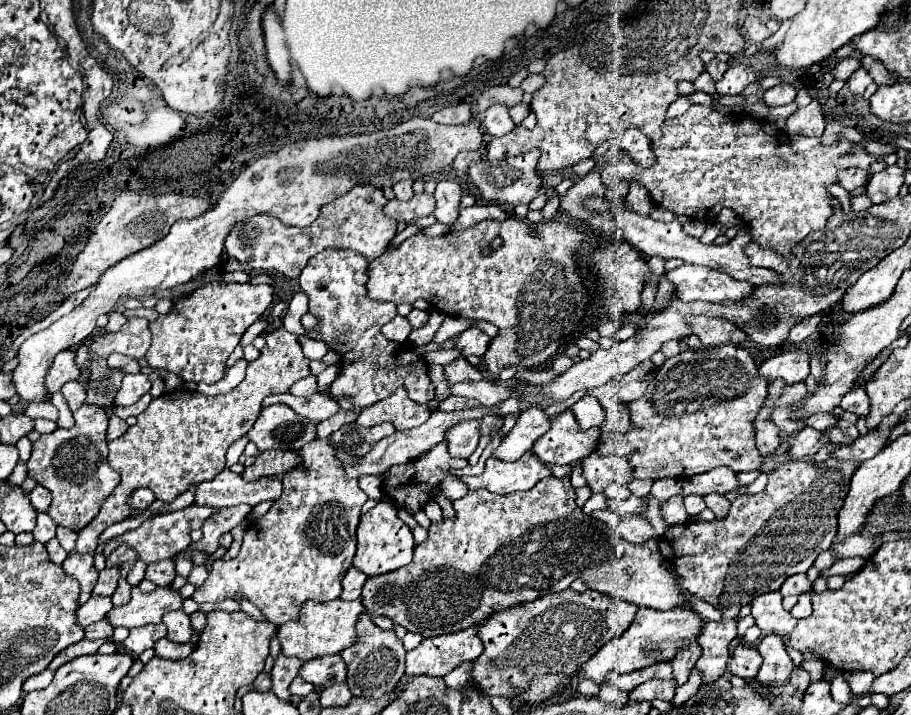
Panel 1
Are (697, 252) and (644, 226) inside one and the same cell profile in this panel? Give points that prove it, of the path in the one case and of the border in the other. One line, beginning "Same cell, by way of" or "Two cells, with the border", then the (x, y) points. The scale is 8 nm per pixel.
Same cell, by way of (662, 246), (650, 232)

